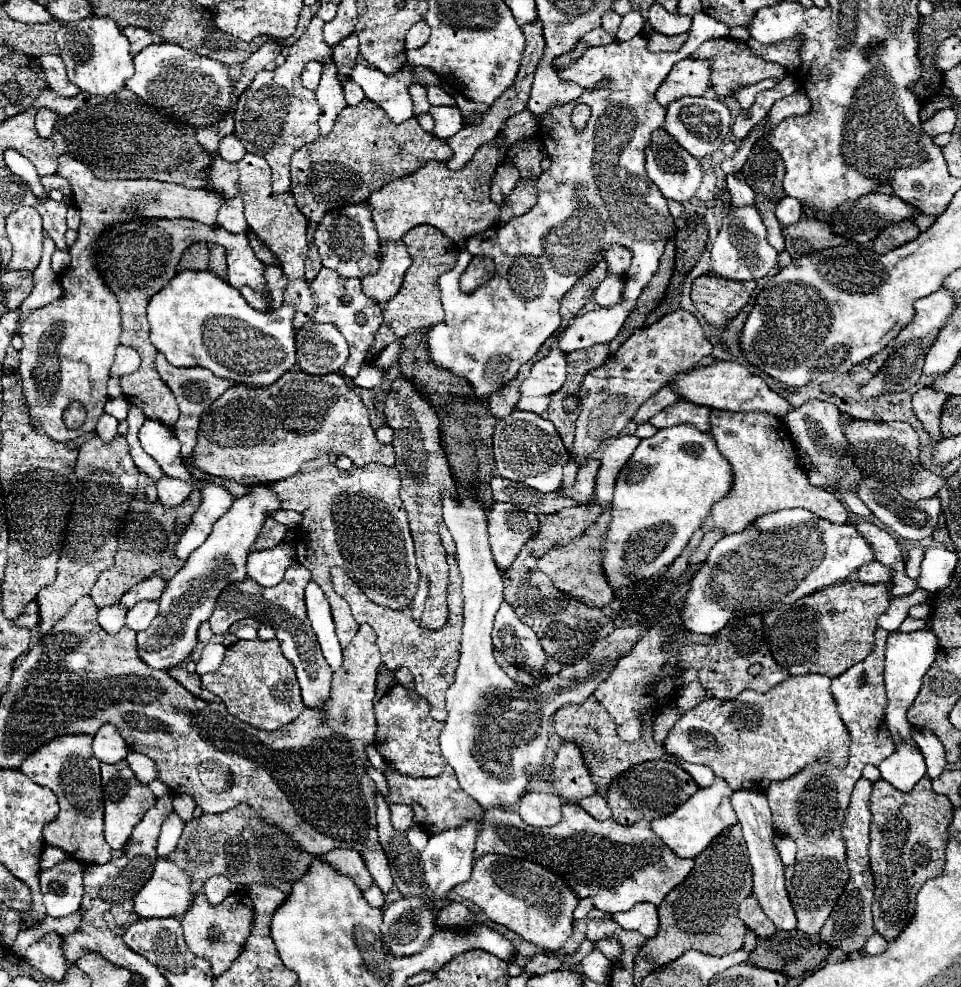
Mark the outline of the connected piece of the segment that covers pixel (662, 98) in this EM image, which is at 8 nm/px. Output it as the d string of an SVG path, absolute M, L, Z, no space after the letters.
M680 60L674 64L668 78L660 84L656 100L668 106L672 100L682 96L704 96L710 88L710 64L704 60Z

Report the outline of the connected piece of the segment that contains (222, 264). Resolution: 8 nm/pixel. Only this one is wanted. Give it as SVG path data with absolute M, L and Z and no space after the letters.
M208 244L208 248L210 248L210 272L226 280L226 250L214 244Z

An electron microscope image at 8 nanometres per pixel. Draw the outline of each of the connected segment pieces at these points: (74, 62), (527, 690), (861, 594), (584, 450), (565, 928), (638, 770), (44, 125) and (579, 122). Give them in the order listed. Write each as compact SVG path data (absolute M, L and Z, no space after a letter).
M92 16L80 22L68 22L56 32L56 44L66 64L70 82L92 96L116 96L126 86L126 80L134 74L128 38L108 18Z
M442 492L442 502L444 522L452 536L456 536L458 568L464 578L464 623L456 680L446 690L448 718L440 734L440 750L454 768L462 790L466 790L484 810L516 808L532 780L550 780L550 770L546 766L550 716L570 700L582 702L588 698L588 694L592 694L596 686L608 678L612 664L620 658L620 654L628 654L640 640L642 630L632 626L616 628L616 632L592 646L588 658L542 680L536 688L510 680L494 660L494 646L490 638L494 614L504 598L502 574L490 552L486 512L482 504L468 494L464 502L460 502L450 498L448 492Z
M840 582L768 612L764 620L766 640L774 660L792 676L816 672L836 678L872 652L878 616L888 606L890 584Z
M676 310L648 328L636 330L604 366L586 374L580 386L582 412L576 420L576 438L572 456L590 456L600 448L606 438L616 438L638 412L638 408L678 374L690 372L702 358L712 354L712 344L702 332L698 320L686 312Z
M484 854L476 860L474 864L474 872L472 878L458 884L456 894L460 894L462 898L474 902L476 906L480 906L490 920L514 930L516 934L520 934L524 940L542 946L546 950L558 950L562 948L562 944L566 942L566 938L572 934L572 912L578 904L576 894L552 872L548 872L544 866L534 864L530 860L519 858L510 858L510 856L500 854Z
M652 760L640 766L634 766L622 776L618 776L612 782L612 788L606 800L608 800L608 806L612 808L612 818L624 826L630 826L638 820L654 820L674 812L696 790L698 790L698 784L680 764L672 760Z
M40 108L38 114L36 114L36 130L40 130L40 136L50 136L52 134L52 128L56 124L56 114L46 110L46 108Z
M576 104L574 112L572 112L572 124L576 130L584 130L586 124L590 120L590 108L586 104Z

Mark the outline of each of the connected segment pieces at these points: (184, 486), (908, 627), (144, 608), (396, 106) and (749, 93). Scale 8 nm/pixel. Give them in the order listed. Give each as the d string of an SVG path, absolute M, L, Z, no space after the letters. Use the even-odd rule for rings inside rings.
M176 478L158 480L156 488L158 488L158 502L166 508L178 508L188 498L188 494L194 490L192 484L176 480Z
M910 616L902 622L902 626L898 628L900 632L912 632L912 630L926 630L926 628L930 628L930 620L912 620Z
M140 602L126 614L126 626L130 630L146 630L158 614L158 602Z
M356 64L352 68L350 80L344 84L344 96L346 96L348 106L356 106L364 100L364 94L366 94L366 98L372 100L376 106L380 106L394 124L402 124L408 118L412 118L412 100L410 100L410 94L408 94L410 84L412 84L412 68L408 64L398 72L398 76L384 76L380 70L376 70L372 66ZM354 82L358 82L358 84L354 84Z
M768 80L768 82L758 82L758 84L754 84L754 86L746 86L746 88L740 88L740 90L736 90L736 94L734 94L734 98L740 102L740 106L742 108L750 108L750 104L754 104L754 98L756 98L756 94L762 90L762 88L772 88L776 84L776 80Z

